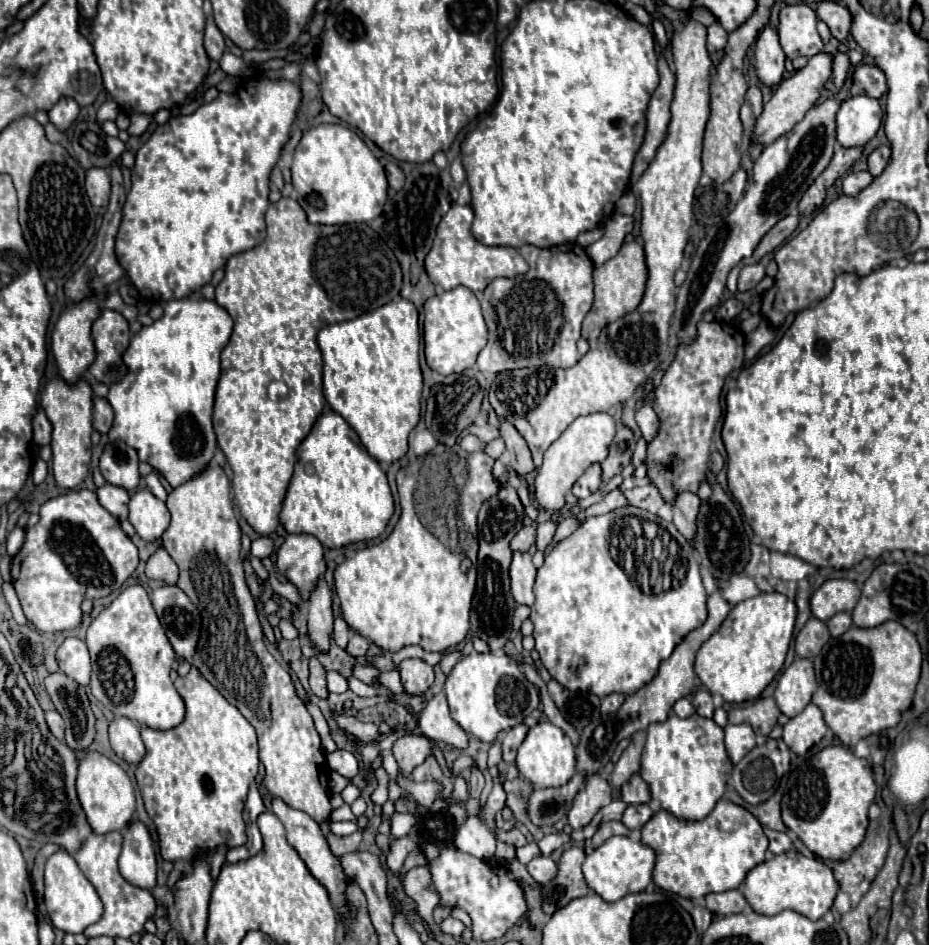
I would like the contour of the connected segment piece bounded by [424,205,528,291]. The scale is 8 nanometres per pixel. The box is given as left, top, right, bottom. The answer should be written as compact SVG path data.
M452 205L450 211L442 217L440 225L438 225L438 231L436 231L436 239L434 239L434 245L430 249L430 253L426 255L426 273L430 277L430 281L434 285L440 285L442 289L454 289L458 285L464 285L472 291L482 291L492 279L496 277L516 277L524 271L528 271L528 263L522 259L522 255L518 253L518 249L514 247L488 247L488 245L482 245L478 243L472 233L470 233L470 225L472 225L472 219L474 219L474 213L468 205Z

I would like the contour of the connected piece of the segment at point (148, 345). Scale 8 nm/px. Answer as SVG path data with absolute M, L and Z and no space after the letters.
M204 297L168 301L164 305L164 315L150 327L142 327L132 337L122 355L128 371L110 387L108 401L114 409L114 423L108 437L124 439L128 445L132 445L138 451L140 461L146 461L158 469L172 487L178 487L212 463L216 449L216 435L212 429L214 391L220 377L220 353L232 335L232 325L232 317L216 301Z

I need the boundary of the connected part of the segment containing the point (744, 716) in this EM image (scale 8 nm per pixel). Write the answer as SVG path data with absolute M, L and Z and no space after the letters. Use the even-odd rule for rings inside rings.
M762 697L760 701L748 705L748 707L736 707L728 713L728 723L750 723L752 729L760 739L766 739L772 727L776 725L780 717L780 709L774 699ZM774 721L774 725L772 725Z

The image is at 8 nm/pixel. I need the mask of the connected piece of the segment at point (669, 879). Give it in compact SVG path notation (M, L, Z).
M720 799L702 821L684 821L660 809L642 827L642 843L656 851L654 883L688 899L736 889L746 873L764 861L768 849L768 837L760 821L728 799Z

